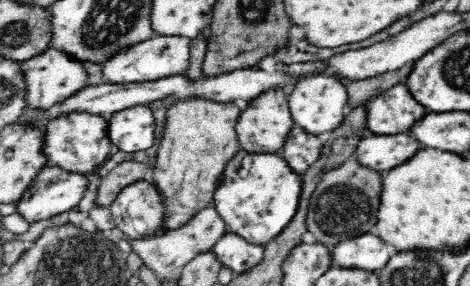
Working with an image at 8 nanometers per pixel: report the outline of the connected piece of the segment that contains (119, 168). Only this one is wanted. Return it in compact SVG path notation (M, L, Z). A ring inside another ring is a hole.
M126 161L116 165L108 175L102 178L95 204L100 207L110 207L118 193L129 183L144 180L150 170L151 162Z

